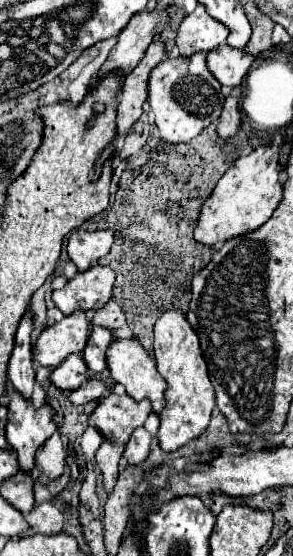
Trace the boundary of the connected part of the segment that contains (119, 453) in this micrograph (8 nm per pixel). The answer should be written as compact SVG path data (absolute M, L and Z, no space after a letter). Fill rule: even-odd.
M103 441L95 453L95 463L103 473L103 485L105 485L105 491L109 491L109 493L113 491L115 481L117 481L117 473L119 473L117 465L119 465L119 459L123 457L123 449L125 449L123 445Z

